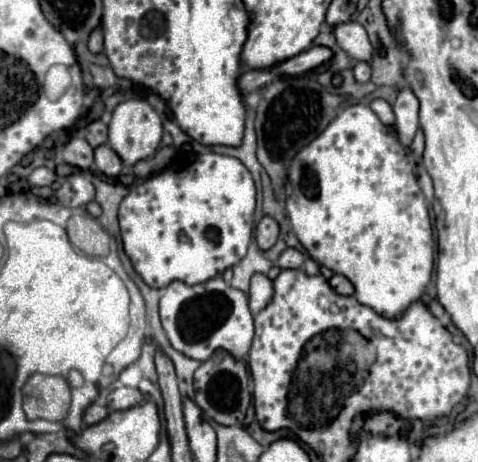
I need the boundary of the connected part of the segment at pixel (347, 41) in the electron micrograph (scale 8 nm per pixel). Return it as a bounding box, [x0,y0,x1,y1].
[331,20,373,62]

